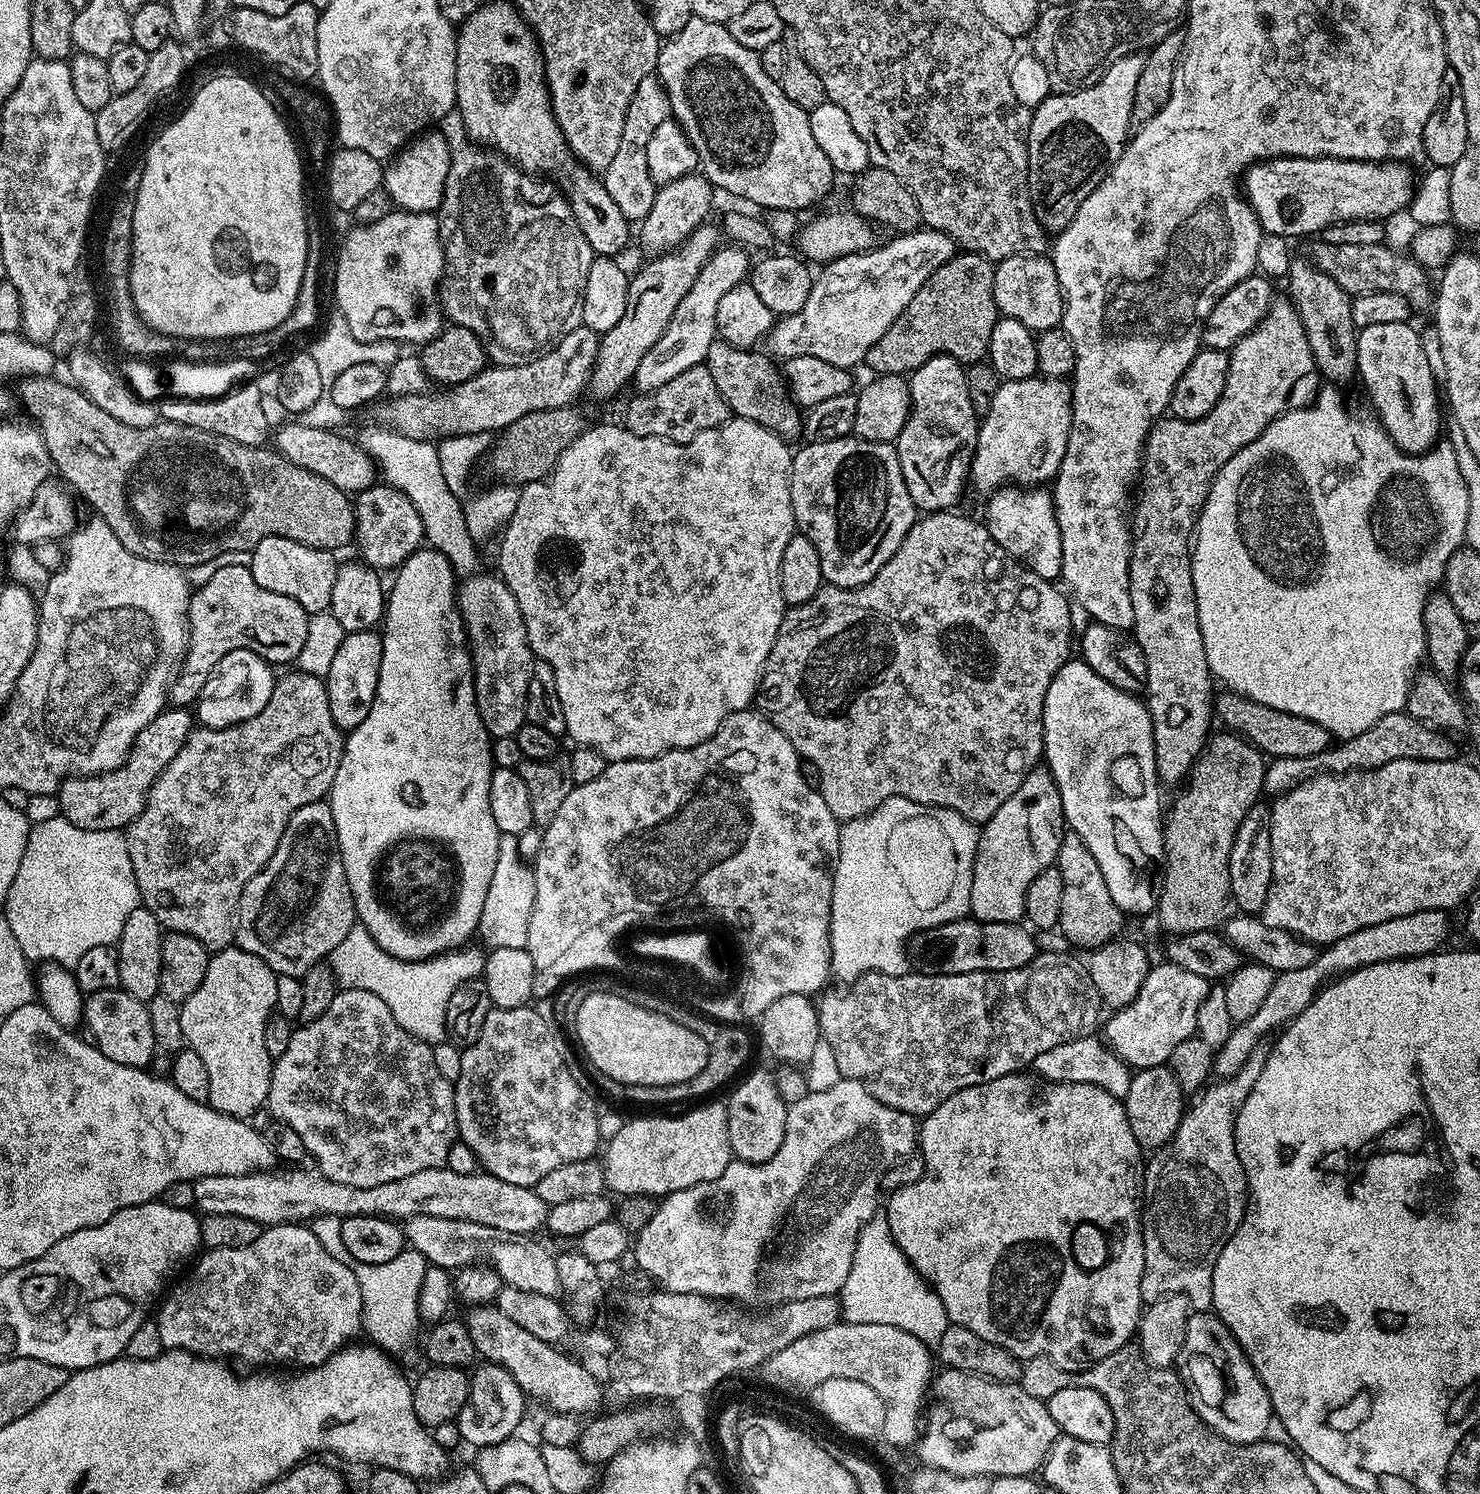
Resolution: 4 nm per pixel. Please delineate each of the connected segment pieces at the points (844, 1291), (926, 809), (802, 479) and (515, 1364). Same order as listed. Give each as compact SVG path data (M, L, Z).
M877 1214L858 1234L858 1242L850 1266L850 1274L843 1288L838 1293L842 1316L850 1324L877 1324L878 1326L898 1326L898 1330L906 1330L906 1334L914 1334L921 1343L934 1346L946 1334L950 1323L946 1314L946 1306L942 1306L942 1298L932 1289L927 1280L916 1273L916 1269L904 1257L904 1252L894 1242L890 1234L890 1226L883 1215Z
M891 796L882 802L870 814L862 818L843 821L840 825L840 857L836 859L836 873L834 874L834 890L832 891L832 921L830 922L830 946L832 947L832 976L835 979L851 982L866 972L881 972L887 976L902 976L910 968L910 952L904 949L904 940L912 935L922 934L927 928L942 926L946 922L963 920L970 913L970 882L974 870L974 854L980 841L977 825L971 820L962 818L949 808L939 808L933 804L919 804L901 796Z
M855 434L834 438L830 442L805 443L803 447L795 449L788 479L799 535L814 542L827 583L839 588L862 586L870 582L886 562L890 562L894 550L902 546L902 538L906 538L918 519L918 509L910 498L910 490L906 490L896 449L891 443L870 442Z
M472 1306L467 1309L466 1323L470 1330L470 1338L474 1341L474 1350L481 1361L497 1364L510 1372L510 1378L518 1382L524 1391L525 1397L545 1404L545 1409L553 1412L569 1412L575 1416L583 1417L584 1412L592 1412L604 1400L604 1388L600 1380L588 1368L583 1368L576 1360L571 1360L561 1349L554 1344L542 1342L542 1338L534 1338L534 1334L527 1332L522 1326L517 1326L511 1318L506 1318L502 1310L495 1306Z

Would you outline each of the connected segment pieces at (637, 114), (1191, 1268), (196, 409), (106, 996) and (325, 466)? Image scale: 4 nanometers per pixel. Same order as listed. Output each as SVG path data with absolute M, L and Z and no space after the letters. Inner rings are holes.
M653 74L638 82L638 90L634 90L634 98L630 98L630 106L626 110L626 122L622 126L622 142L618 142L618 151L614 154L610 166L603 169L602 179L610 198L618 205L618 210L629 222L639 222L650 214L650 206L654 206L654 198L658 185L650 178L650 165L646 162L646 146L654 135L654 130L662 126L672 116L670 98L660 77Z
M1263 1047L1254 1050L1250 1058L1238 1070L1238 1074L1217 1079L1217 1084L1211 1083L1199 1097L1200 1101L1196 1105L1189 1107L1185 1111L1184 1117L1180 1120L1178 1130L1174 1134L1172 1143L1165 1144L1163 1148L1155 1153L1152 1161L1147 1161L1142 1172L1142 1231L1144 1233L1144 1269L1142 1270L1142 1282L1140 1283L1140 1300L1151 1302L1163 1296L1173 1296L1175 1292L1182 1294L1188 1300L1189 1309L1197 1312L1207 1312L1212 1307L1212 1279L1214 1278L1214 1266L1218 1262L1218 1254L1222 1254L1222 1246L1234 1234L1234 1230L1240 1228L1240 1223L1244 1217L1244 1209L1248 1207L1248 1179L1242 1170L1242 1162L1236 1153L1236 1139L1234 1138L1234 1126L1238 1118L1238 1110L1242 1110L1242 1102L1250 1098L1250 1090L1254 1090L1254 1082L1258 1082L1258 1074L1262 1074L1262 1066L1266 1066L1268 1052Z
M244 382L232 388L217 399L173 399L162 408L163 419L173 420L176 424L194 426L198 430L213 432L242 442L247 448L263 445L269 439L268 416L264 413L264 400L260 397L260 388L256 382Z
M121 987L91 993L84 1001L83 1023L88 1024L87 1035L91 1043L95 1044L99 1052L106 1054L110 1062L122 1062L122 1066L147 1069L152 1055L157 1055L147 1003L126 994Z
M284 424L275 429L275 451L286 457L294 466L302 466L302 470L310 470L310 474L318 474L318 478L326 478L326 482L334 482L338 490L349 494L358 494L371 488L378 480L378 465L368 457L355 439L347 440L328 428L315 428L312 424Z

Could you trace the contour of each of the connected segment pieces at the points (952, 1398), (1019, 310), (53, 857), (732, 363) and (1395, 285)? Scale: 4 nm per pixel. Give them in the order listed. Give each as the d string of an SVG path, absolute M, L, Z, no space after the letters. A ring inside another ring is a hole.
M944 1368L935 1373L930 1385L930 1403L914 1451L920 1455L919 1463L923 1467L946 1470L959 1476L1032 1476L1035 1468L1037 1471L1043 1465L1050 1446L1059 1435L1060 1427L1054 1418L1050 1418L1047 1403L1030 1398L1019 1383L987 1380L984 1376L975 1376L973 1372Z
M1044 254L1007 256L995 265L994 302L1005 320L1022 322L1034 334L1061 327L1064 319L1064 295L1051 259Z
M54 814L52 818L46 818L40 822L35 821L30 828L25 852L22 856L22 861L18 867L18 872L12 886L8 892L7 899L2 912L5 914L10 930L13 931L22 952L24 952L27 959L36 964L38 960L41 963L60 964L69 970L75 969L79 960L88 950L92 950L94 946L110 945L114 946L119 943L122 929L126 924L126 920L138 907L141 907L142 901L140 899L140 887L137 884L137 878L134 876L134 868L131 865L129 846L127 835L116 829L114 831L102 830L82 830L81 827L74 826L68 819L59 814Z
M718 338L710 346L706 367L710 370L710 378L714 378L714 386L718 386L718 394L722 394L728 403L728 411L733 417L758 422L785 440L795 441L795 436L799 437L802 432L802 409L789 394L777 361L771 355L761 352L751 348L735 348Z
M1317 242L1312 248L1310 259L1322 274L1330 274L1342 290L1346 290L1349 296L1361 296L1362 294L1374 294L1375 292L1393 292L1402 294L1413 302L1419 300L1431 301L1434 296L1433 285L1428 285L1429 273L1411 255L1395 252L1388 248L1387 243L1374 246L1334 246Z

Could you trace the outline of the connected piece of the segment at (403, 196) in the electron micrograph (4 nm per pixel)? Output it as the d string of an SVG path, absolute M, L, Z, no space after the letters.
M430 130L405 144L387 161L382 187L399 211L435 213L442 202L449 170L450 146L439 131Z

